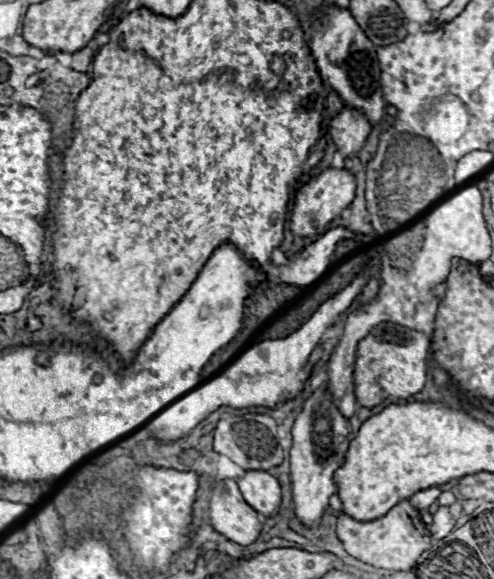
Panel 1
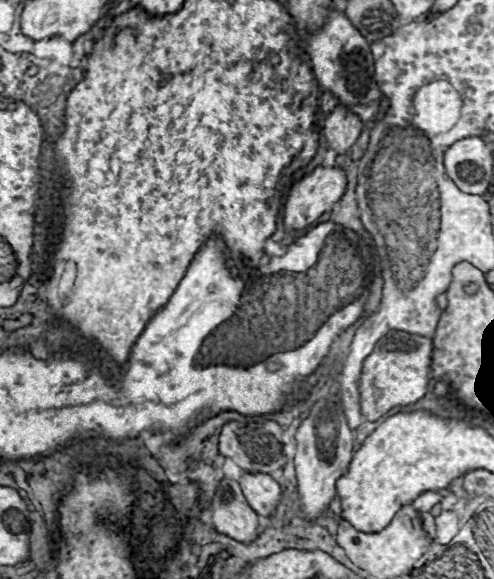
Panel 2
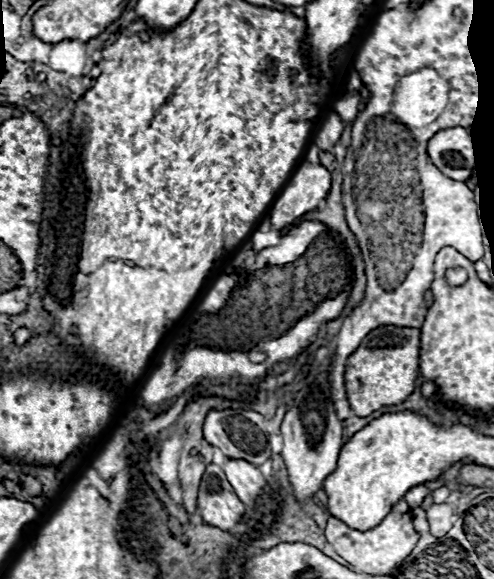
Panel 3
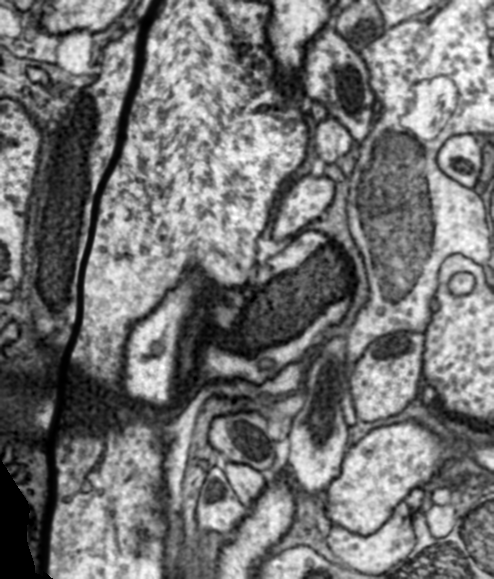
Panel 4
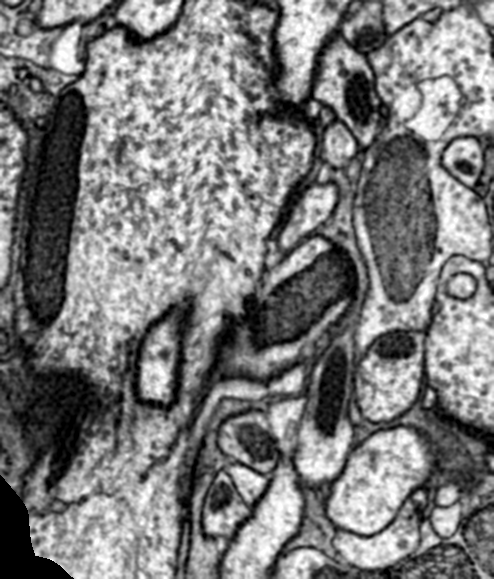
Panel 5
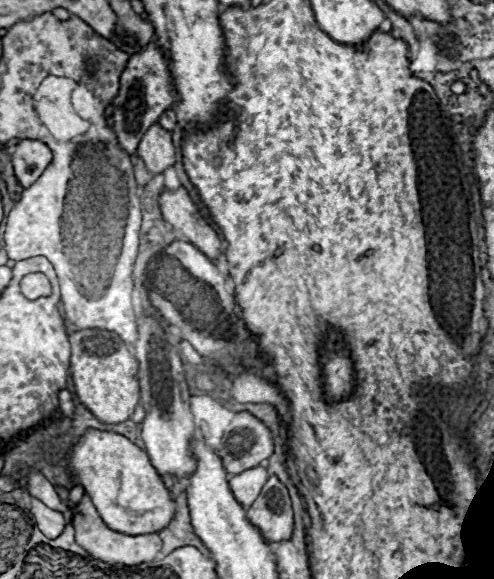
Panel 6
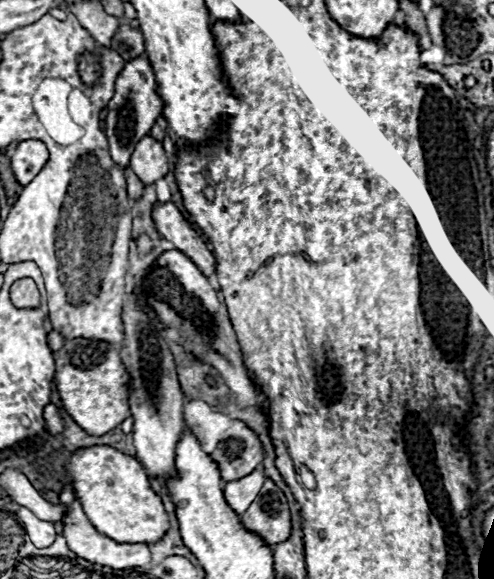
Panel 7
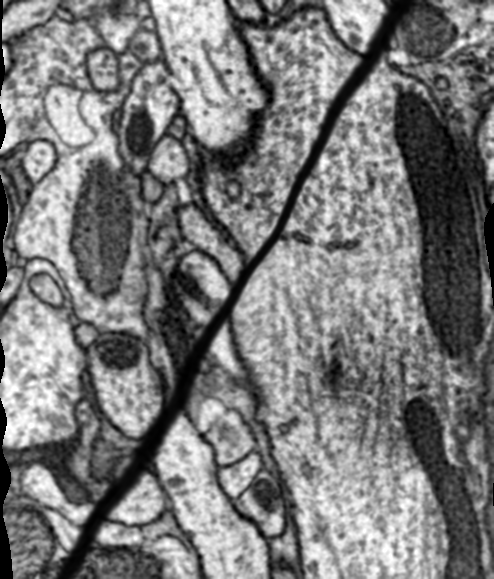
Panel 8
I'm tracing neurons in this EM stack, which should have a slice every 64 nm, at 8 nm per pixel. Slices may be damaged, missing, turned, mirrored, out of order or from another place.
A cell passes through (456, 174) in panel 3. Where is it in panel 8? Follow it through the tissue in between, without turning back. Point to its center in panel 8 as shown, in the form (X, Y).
(39, 158)

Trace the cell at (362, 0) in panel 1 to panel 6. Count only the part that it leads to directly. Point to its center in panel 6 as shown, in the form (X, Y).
(131, 35)

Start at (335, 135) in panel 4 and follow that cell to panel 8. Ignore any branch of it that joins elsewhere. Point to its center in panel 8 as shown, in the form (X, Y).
(168, 160)

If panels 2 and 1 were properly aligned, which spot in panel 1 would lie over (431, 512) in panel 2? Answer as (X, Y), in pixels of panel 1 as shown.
(428, 508)

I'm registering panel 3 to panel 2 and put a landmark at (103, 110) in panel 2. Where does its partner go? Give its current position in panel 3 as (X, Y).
(115, 118)

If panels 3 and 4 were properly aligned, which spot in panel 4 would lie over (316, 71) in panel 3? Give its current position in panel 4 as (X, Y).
(285, 56)

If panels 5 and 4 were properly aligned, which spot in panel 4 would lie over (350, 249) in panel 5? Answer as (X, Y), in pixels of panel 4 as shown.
(344, 248)

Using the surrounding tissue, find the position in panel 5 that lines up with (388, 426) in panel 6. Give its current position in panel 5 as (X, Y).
(105, 426)

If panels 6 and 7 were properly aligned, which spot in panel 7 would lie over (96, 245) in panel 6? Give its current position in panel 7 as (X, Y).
(87, 252)

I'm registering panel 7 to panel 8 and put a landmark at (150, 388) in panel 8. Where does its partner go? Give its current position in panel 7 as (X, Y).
(118, 385)

